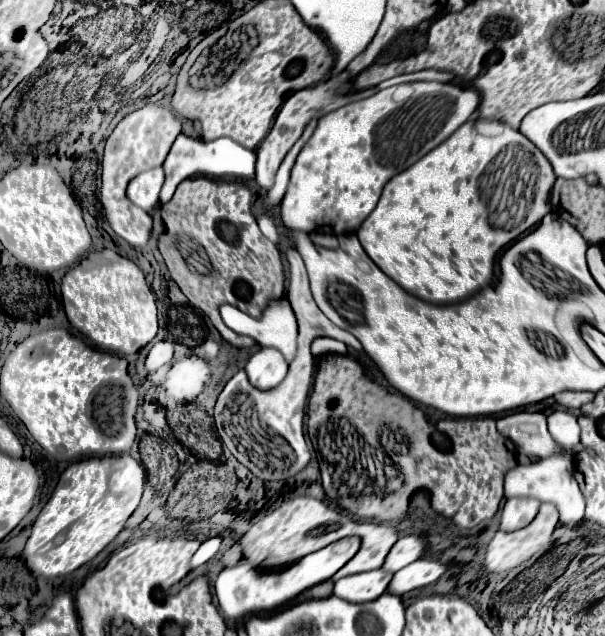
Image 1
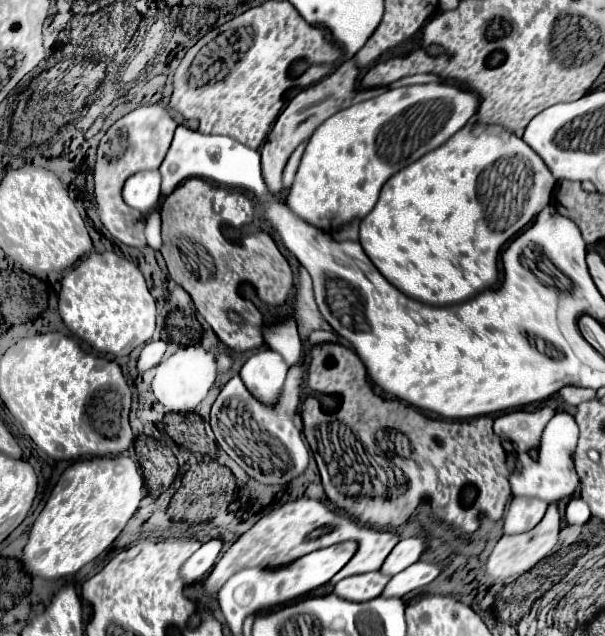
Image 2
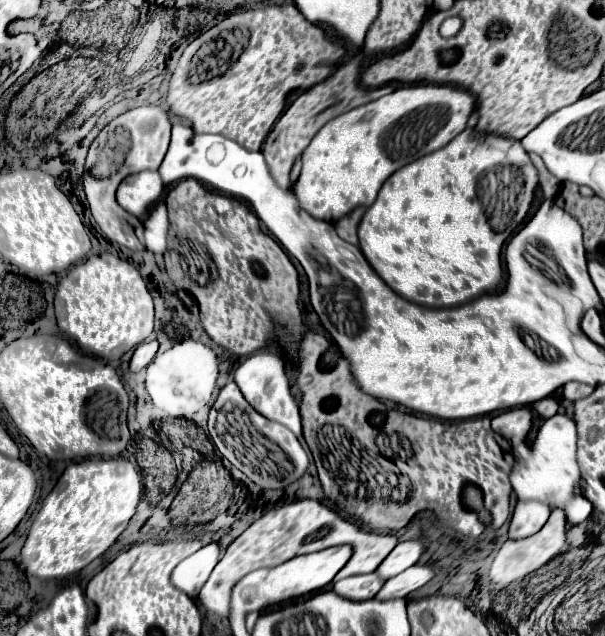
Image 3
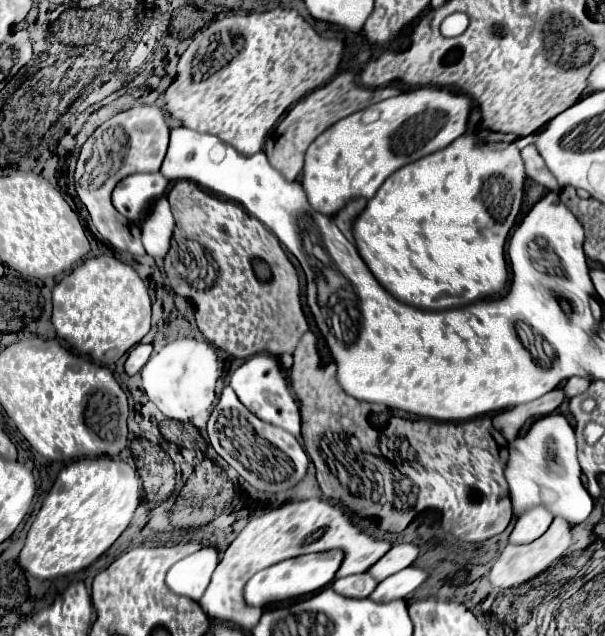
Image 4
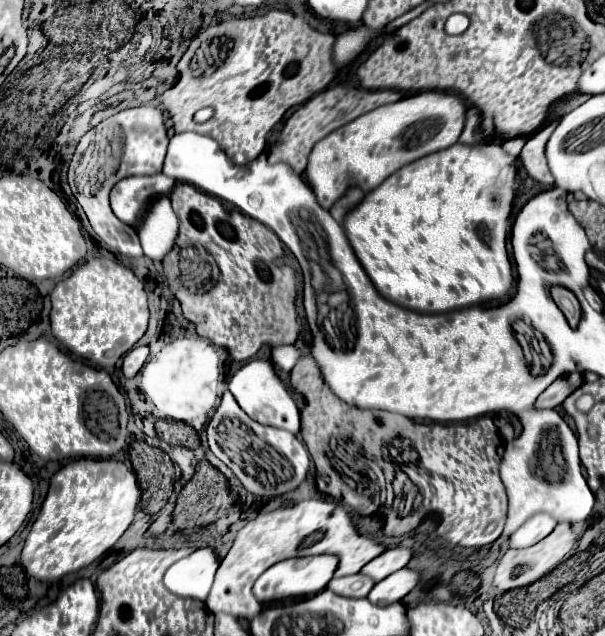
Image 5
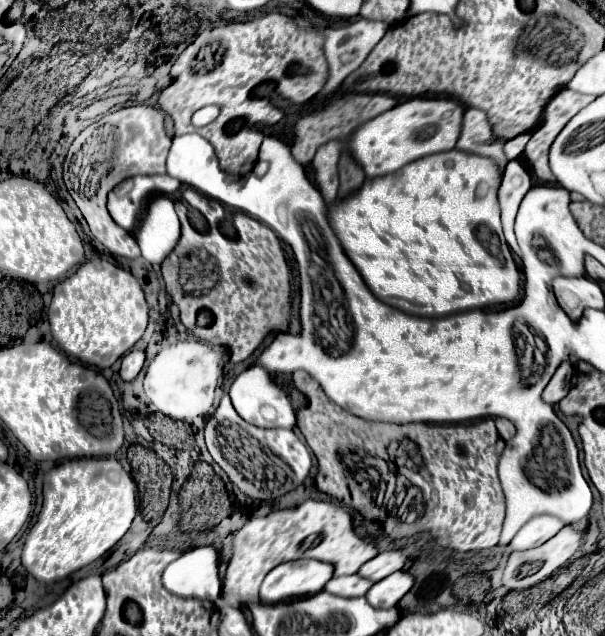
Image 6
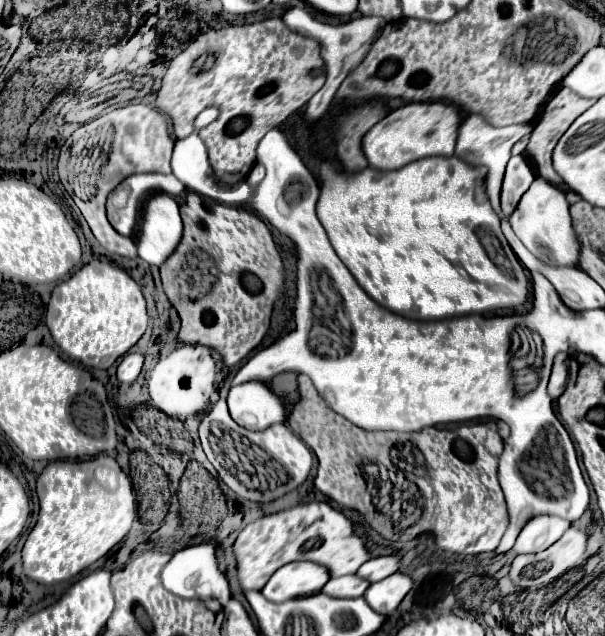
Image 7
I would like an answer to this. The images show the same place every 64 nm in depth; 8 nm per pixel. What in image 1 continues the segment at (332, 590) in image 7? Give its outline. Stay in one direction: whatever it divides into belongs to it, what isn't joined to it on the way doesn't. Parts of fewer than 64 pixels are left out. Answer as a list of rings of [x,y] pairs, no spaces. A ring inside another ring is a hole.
[[[378,568],[372,572],[360,572],[358,576],[346,576],[340,578],[334,584],[334,596],[346,600],[346,602],[372,602],[378,596],[382,596],[392,580],[392,574]]]

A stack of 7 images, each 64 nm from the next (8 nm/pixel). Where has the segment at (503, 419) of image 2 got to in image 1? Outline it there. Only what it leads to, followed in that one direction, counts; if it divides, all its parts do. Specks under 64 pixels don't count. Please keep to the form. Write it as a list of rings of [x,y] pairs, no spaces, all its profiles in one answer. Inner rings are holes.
[[[514,412],[498,418],[498,432],[512,440],[520,454],[530,458],[548,458],[562,454],[562,446],[554,442],[546,428],[546,416],[542,412]]]

